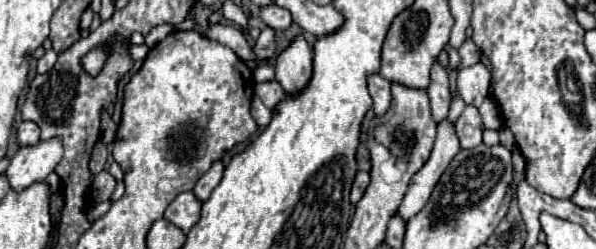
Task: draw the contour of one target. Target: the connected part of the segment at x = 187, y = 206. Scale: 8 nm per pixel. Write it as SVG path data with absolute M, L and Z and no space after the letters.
M183 191L167 207L165 219L175 223L179 229L183 229L187 233L197 223L199 209L201 209L201 201L195 197L195 193L193 191Z

